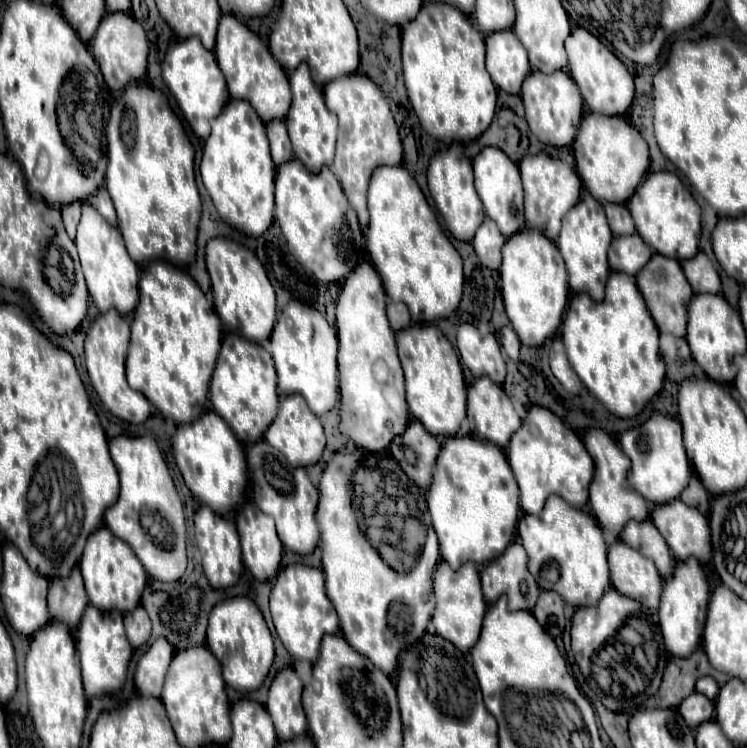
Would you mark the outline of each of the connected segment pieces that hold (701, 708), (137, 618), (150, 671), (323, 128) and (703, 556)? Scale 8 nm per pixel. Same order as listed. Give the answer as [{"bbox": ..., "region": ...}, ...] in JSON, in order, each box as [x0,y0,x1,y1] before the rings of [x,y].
[{"bbox":[679,694,715,728],"region":[[[689,694],[681,704],[679,704],[679,714],[685,718],[685,722],[695,728],[699,726],[701,722],[707,722],[707,720],[713,720],[715,716],[715,710],[713,710],[713,700],[705,698],[703,694]]]},{"bbox":[125,604,151,648],"region":[[[141,604],[137,606],[137,610],[131,610],[129,614],[125,614],[125,634],[133,648],[139,648],[149,640],[151,622]]]},{"bbox":[135,638,173,698],"region":[[[157,638],[151,644],[151,648],[139,658],[135,668],[135,684],[143,696],[159,698],[171,658],[173,658],[173,646],[169,646],[165,638]]]},{"bbox":[285,62,337,172],"region":[[[301,62],[293,74],[289,74],[293,102],[289,108],[289,114],[285,118],[289,138],[293,144],[293,154],[297,160],[305,164],[307,170],[319,172],[323,166],[331,166],[333,154],[335,154],[335,138],[337,138],[337,116],[329,114],[323,98],[323,90],[319,86],[313,86],[313,80],[309,78],[309,66]]]},{"bbox":[651,498,711,564],"region":[[[675,498],[665,506],[655,506],[651,522],[663,534],[677,560],[687,560],[689,556],[699,558],[703,564],[711,560],[709,522],[697,508]]]}]

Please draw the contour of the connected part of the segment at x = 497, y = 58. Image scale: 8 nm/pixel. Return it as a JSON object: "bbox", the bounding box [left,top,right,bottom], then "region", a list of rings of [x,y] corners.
{"bbox":[485,30,529,94],"region":[[[497,30],[485,38],[487,70],[497,88],[519,94],[525,76],[529,74],[527,50],[521,46],[513,30]]]}

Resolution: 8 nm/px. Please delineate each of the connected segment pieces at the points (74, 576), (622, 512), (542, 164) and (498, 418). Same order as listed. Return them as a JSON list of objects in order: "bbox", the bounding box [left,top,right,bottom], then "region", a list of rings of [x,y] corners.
[{"bbox":[47,566,89,630],"region":[[[77,566],[71,570],[69,578],[53,578],[53,582],[49,584],[47,604],[53,620],[65,622],[71,630],[79,624],[89,600]]]},{"bbox":[583,428,649,534],"region":[[[589,428],[583,434],[583,444],[595,462],[595,478],[591,484],[589,502],[599,524],[619,534],[629,520],[639,520],[639,522],[645,520],[649,516],[649,508],[647,508],[645,498],[641,498],[641,494],[637,494],[637,490],[629,486],[629,480],[627,480],[629,458],[625,458],[625,452],[621,450],[619,442],[601,428]]]},{"bbox":[519,152,581,240],"region":[[[545,152],[525,156],[519,162],[521,178],[523,178],[523,190],[525,190],[525,220],[527,228],[537,228],[545,232],[551,240],[557,240],[559,228],[561,228],[561,218],[579,202],[581,194],[581,178],[577,172],[565,164],[559,158],[551,158]]]},{"bbox":[467,378,521,446],"region":[[[475,378],[473,384],[467,388],[467,418],[471,422],[471,434],[475,438],[491,440],[497,446],[507,446],[509,438],[519,430],[521,418],[511,402],[511,398],[505,394],[501,386],[495,382],[489,382],[489,378]]]}]

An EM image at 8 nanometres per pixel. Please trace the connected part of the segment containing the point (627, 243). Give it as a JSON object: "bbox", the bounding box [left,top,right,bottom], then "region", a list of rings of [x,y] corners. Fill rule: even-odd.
{"bbox":[609,232,653,276],"region":[[[637,232],[631,236],[617,236],[609,250],[609,264],[611,270],[621,270],[633,276],[649,262],[651,254],[653,250],[643,242]]]}

